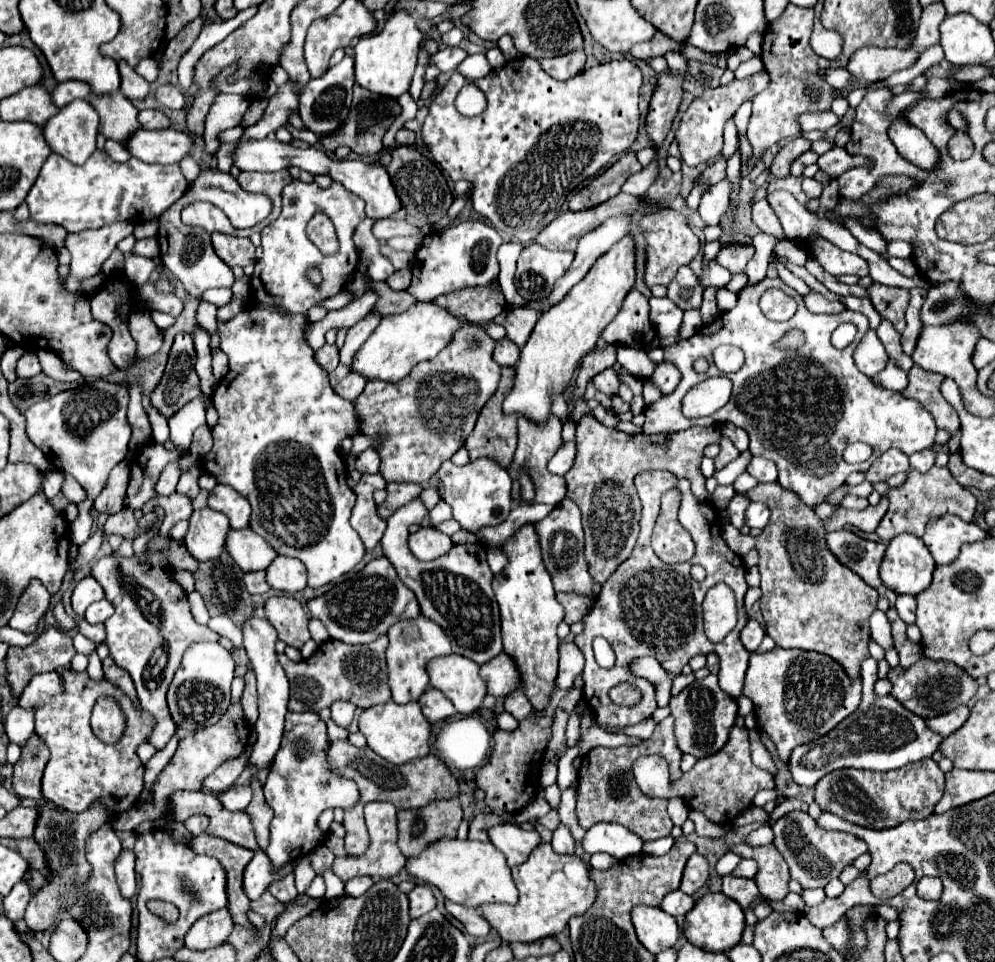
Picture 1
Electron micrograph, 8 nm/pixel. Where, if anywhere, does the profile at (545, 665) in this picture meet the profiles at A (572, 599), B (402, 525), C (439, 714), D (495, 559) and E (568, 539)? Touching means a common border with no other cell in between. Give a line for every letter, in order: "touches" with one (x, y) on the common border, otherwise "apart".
A: touches (561, 605)
B: touches (499, 613)
C: apart
D: touches (506, 562)
E: touches (542, 558)

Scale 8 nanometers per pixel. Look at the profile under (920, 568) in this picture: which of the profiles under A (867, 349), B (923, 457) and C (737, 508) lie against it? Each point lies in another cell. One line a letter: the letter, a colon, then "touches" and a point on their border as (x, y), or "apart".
A: apart
B: apart
C: apart

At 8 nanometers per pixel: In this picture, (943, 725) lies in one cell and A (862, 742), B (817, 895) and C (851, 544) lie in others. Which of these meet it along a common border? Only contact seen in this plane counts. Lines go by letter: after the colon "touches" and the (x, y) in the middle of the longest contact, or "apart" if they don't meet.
A: touches (932, 730)
B: apart
C: apart

